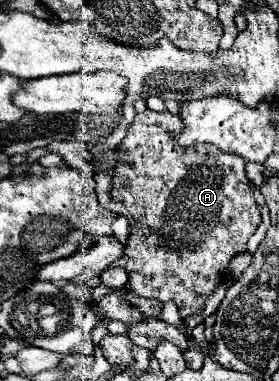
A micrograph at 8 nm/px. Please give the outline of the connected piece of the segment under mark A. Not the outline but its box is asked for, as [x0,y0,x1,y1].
[110,109,260,317]

